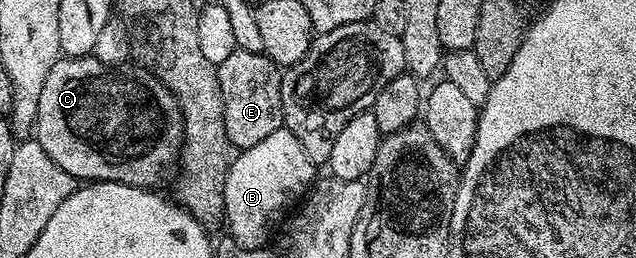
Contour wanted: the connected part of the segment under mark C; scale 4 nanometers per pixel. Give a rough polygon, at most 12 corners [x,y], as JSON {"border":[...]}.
{"border":[[61,56],[34,139],[80,183],[156,187],[184,144],[149,69]]}

